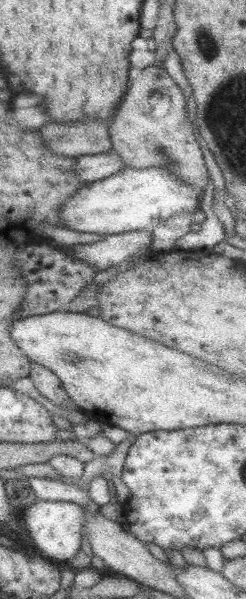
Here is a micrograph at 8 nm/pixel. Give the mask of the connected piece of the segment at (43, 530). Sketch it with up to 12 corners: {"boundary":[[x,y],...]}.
{"boundary":[[35,499],[20,511],[40,556],[67,564],[84,509]]}

